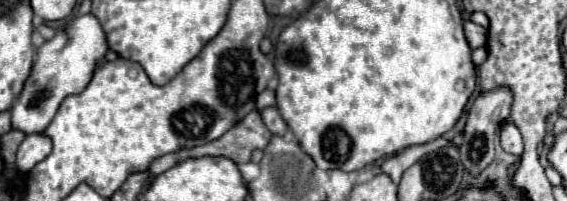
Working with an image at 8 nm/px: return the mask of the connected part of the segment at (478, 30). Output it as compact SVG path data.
M466 21L464 23L464 33L466 33L466 41L470 45L470 49L478 49L478 47L484 47L486 45L486 29L472 23L472 21Z

